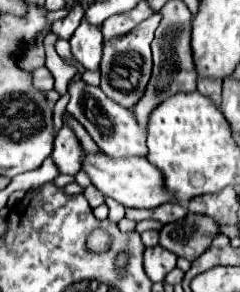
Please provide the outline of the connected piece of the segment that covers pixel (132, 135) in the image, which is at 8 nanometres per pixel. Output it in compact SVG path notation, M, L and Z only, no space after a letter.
M81 78L69 82L69 104L67 112L85 126L89 136L95 140L101 152L107 156L145 156L147 146L145 146L145 132L137 126L131 110L121 108L113 100L109 100L99 86L85 84Z

